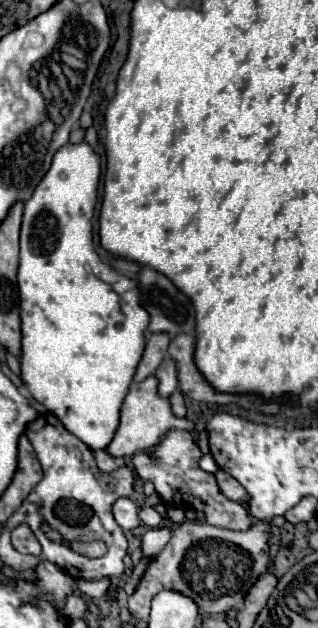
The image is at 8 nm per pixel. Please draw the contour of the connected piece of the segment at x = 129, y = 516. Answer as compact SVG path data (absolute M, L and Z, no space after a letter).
M119 498L113 504L113 514L115 514L117 524L123 530L135 530L141 524L141 520L139 520L139 506L131 498Z

